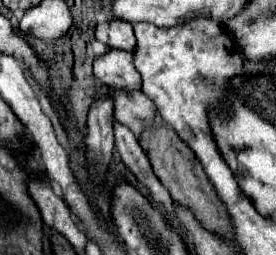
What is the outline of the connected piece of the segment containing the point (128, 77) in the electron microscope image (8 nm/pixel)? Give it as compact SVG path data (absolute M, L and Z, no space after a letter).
M109 50L105 56L95 58L93 72L95 72L95 76L97 76L107 88L111 88L111 90L141 90L141 76L139 76L139 72L135 72L133 54L131 54L131 52Z

